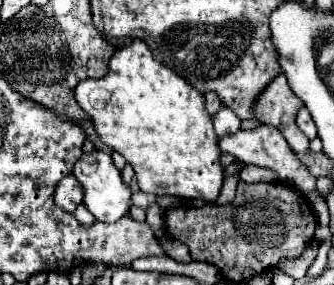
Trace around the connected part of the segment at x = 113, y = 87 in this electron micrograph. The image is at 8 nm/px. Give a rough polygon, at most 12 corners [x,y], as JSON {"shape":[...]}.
{"shape":[[143,40],[75,98],[141,192],[215,202],[205,96]]}

